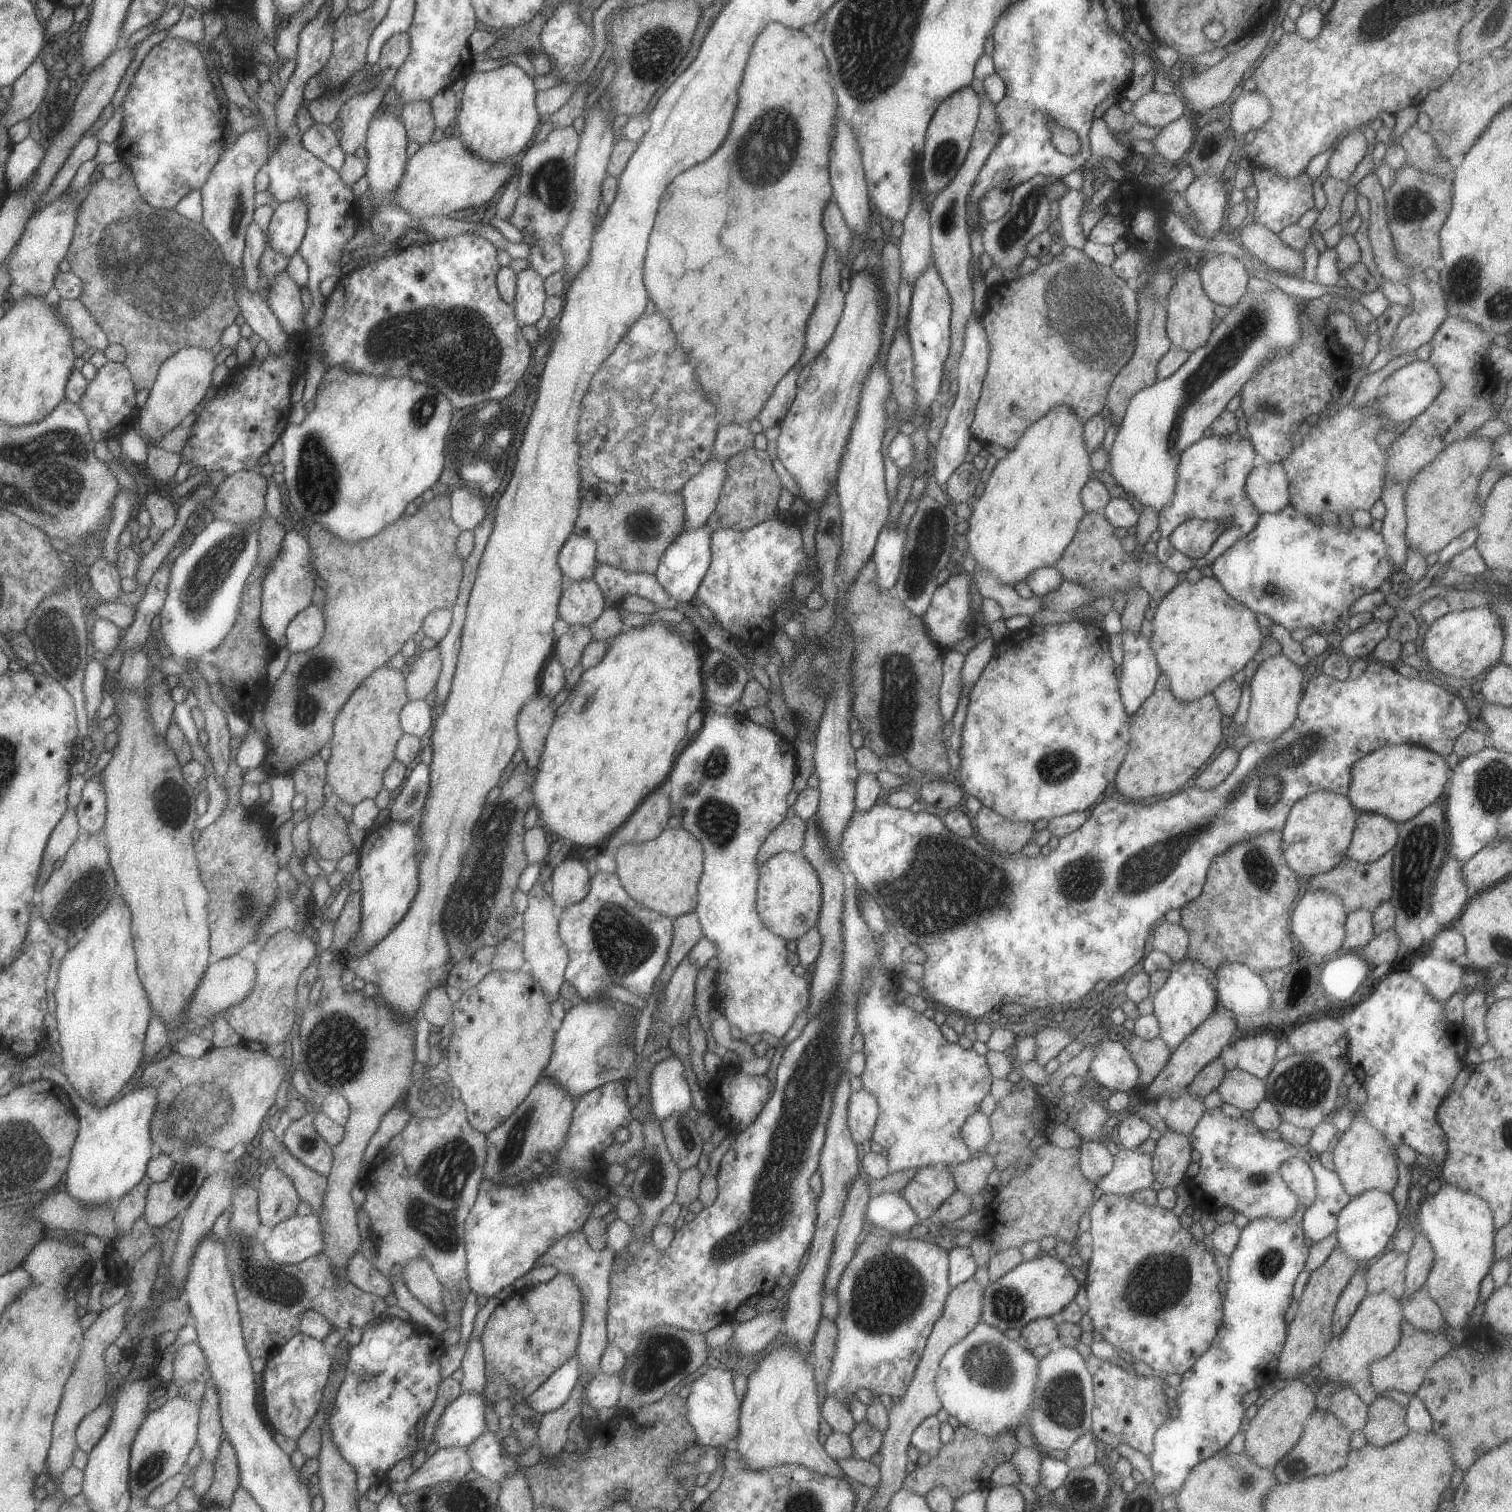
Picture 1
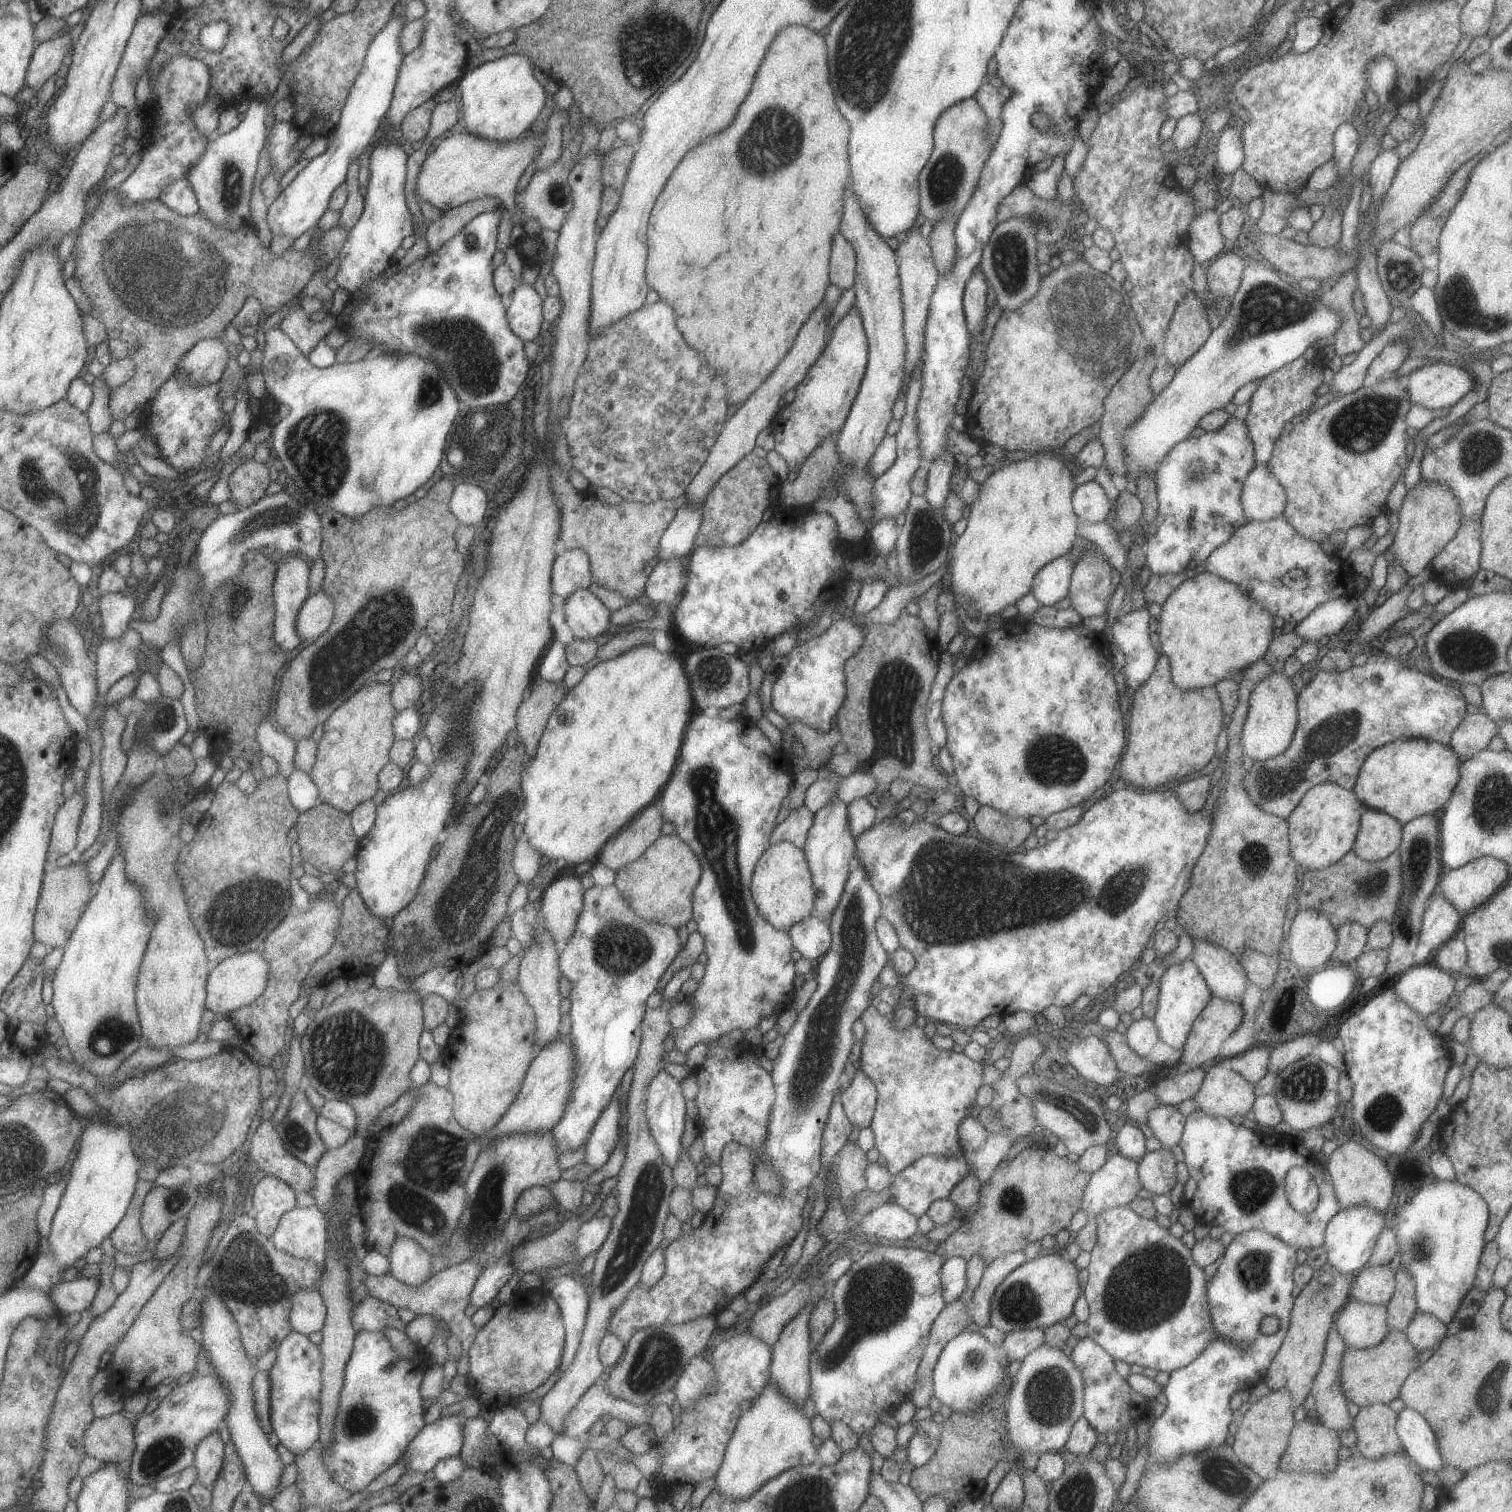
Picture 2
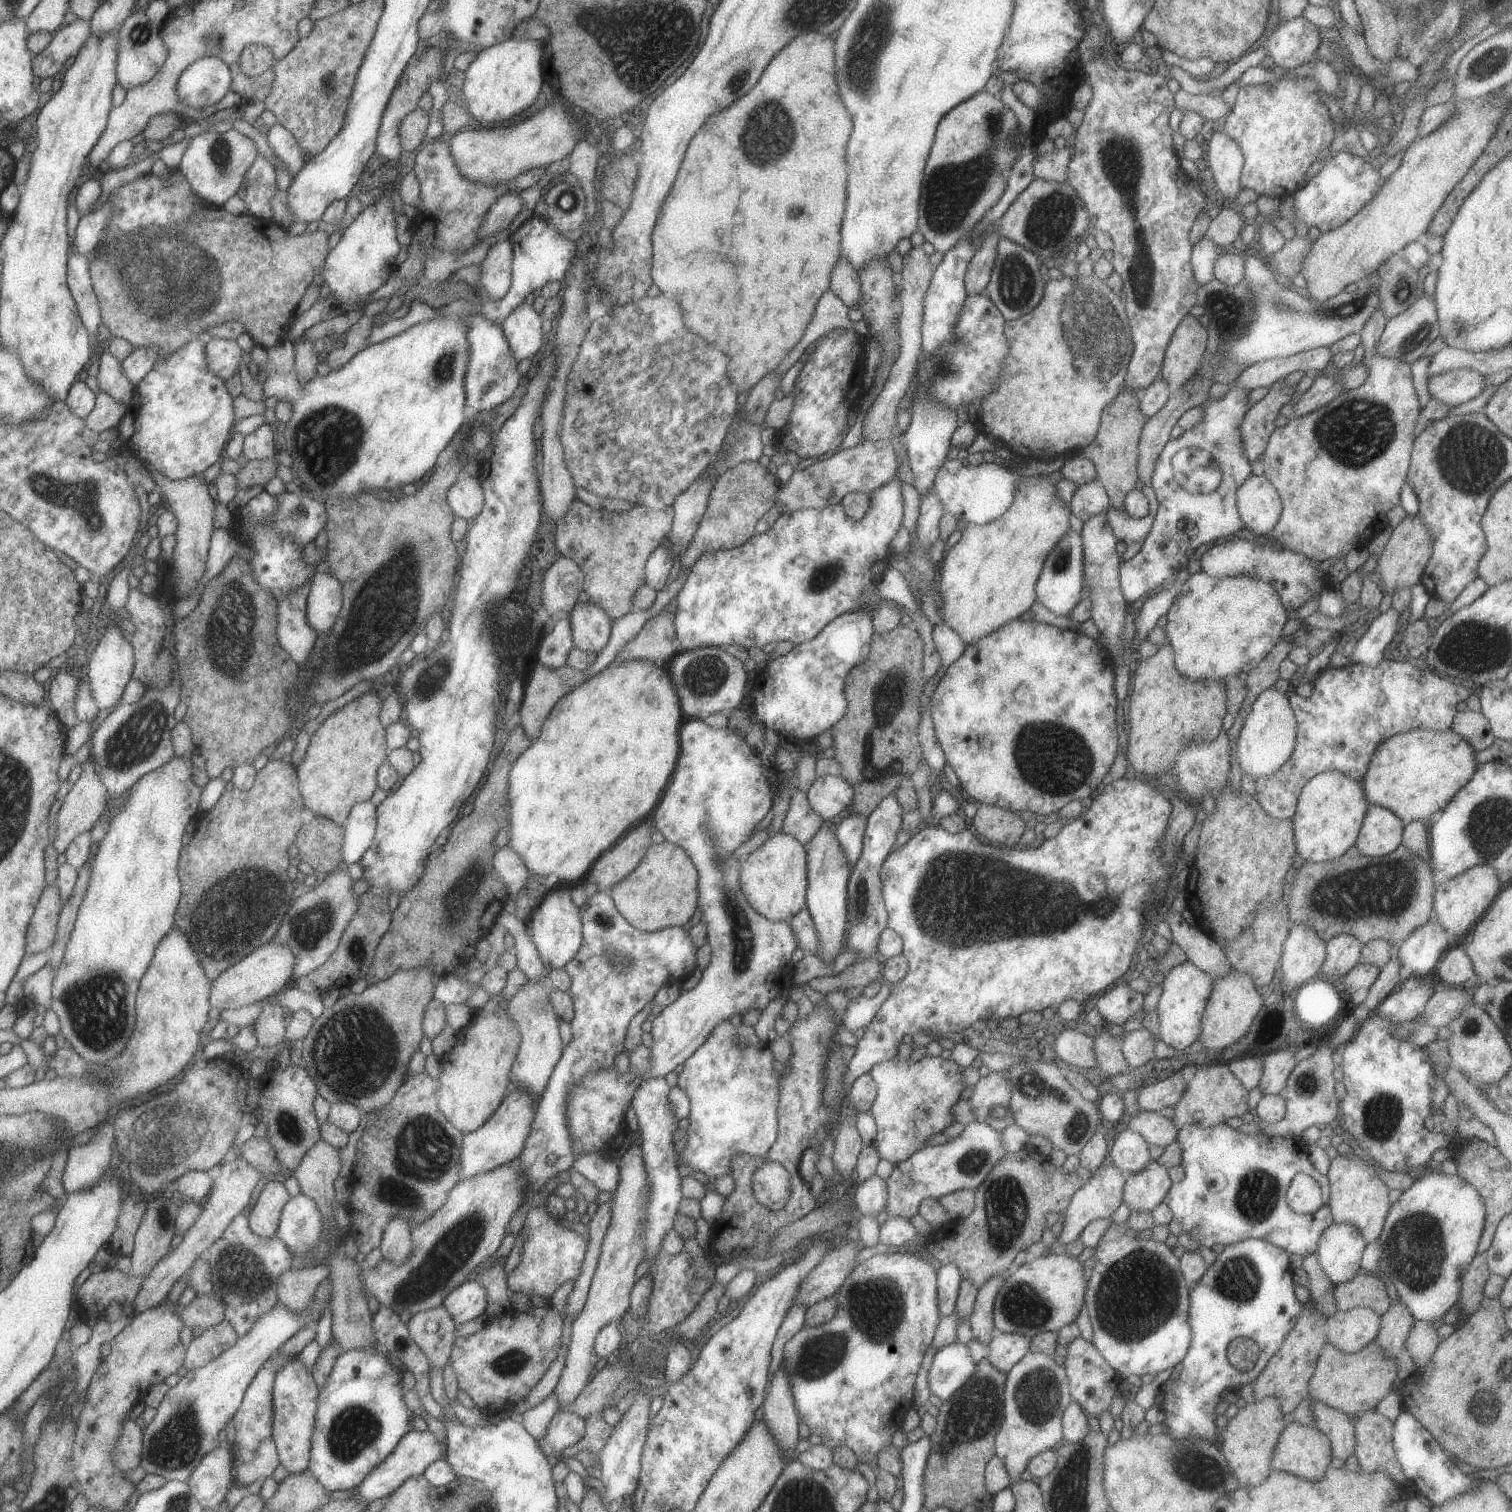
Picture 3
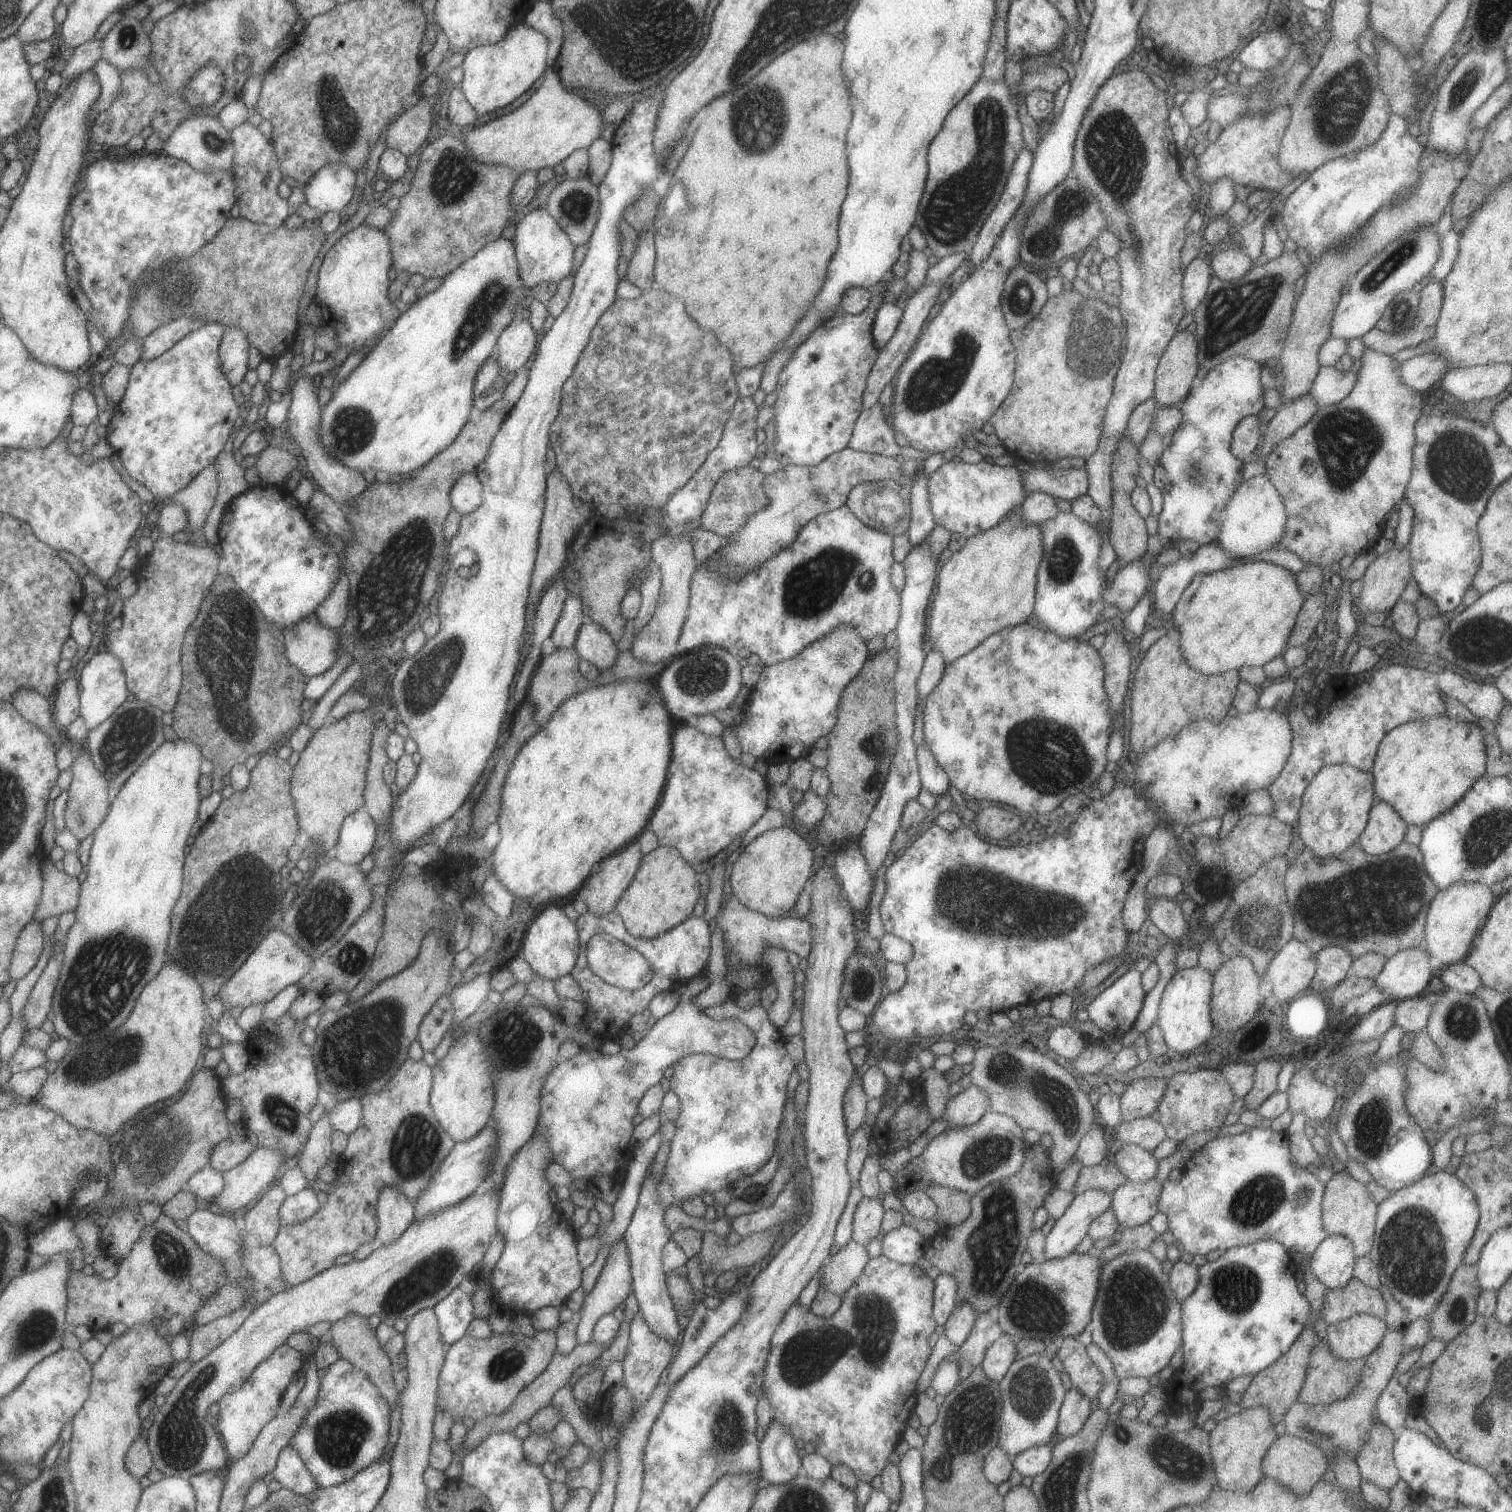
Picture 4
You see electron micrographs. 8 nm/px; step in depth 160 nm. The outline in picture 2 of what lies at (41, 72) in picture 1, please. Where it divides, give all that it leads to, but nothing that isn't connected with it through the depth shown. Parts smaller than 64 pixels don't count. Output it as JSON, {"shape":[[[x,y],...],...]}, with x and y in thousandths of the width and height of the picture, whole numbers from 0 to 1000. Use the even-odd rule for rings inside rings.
{"shape":[[[46,20],[37,26],[29,27],[24,32],[23,38],[18,50],[18,57],[21,58],[24,62],[27,61],[29,56],[41,46],[44,36],[49,34],[49,25]]]}

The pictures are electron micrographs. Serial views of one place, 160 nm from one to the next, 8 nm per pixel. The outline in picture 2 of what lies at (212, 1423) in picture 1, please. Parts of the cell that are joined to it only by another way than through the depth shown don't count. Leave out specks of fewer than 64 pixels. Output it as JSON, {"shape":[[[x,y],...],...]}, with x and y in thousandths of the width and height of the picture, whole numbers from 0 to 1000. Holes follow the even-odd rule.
{"shape":[[[144,946],[140,947],[137,950],[135,950],[132,954],[132,956],[129,960],[129,970],[130,972],[130,979],[132,979],[136,984],[140,985],[143,977],[145,976],[147,972],[149,965],[149,953],[146,951]]]}

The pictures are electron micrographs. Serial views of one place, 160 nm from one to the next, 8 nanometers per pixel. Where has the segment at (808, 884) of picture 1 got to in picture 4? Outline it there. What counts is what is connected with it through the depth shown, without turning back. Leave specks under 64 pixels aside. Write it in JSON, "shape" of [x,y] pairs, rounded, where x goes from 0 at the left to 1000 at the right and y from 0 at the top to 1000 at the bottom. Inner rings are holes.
{"shape":[[[521,546],[505,550],[497,556],[485,571],[483,589],[496,602],[517,606],[524,602],[532,585],[537,581],[538,565],[536,558]]]}

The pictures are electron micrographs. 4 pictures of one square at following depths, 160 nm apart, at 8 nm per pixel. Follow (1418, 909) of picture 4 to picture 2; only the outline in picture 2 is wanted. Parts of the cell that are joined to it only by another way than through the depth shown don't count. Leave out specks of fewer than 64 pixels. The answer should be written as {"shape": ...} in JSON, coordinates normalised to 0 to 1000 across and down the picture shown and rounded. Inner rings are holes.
{"shape":[[[895,562],[884,571],[875,575],[863,575],[859,589],[859,602],[870,601],[876,603],[885,614],[891,610],[897,610],[905,614],[912,608],[921,608],[927,587],[927,567],[924,563],[912,569],[903,569]]]}

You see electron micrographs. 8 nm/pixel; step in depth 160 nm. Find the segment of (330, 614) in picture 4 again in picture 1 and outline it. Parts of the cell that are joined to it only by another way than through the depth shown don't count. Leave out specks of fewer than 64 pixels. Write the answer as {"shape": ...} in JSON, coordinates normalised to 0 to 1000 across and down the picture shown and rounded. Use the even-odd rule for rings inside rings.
{"shape":[[[206,399],[198,405],[190,415],[190,429],[193,432],[198,432],[208,429],[215,419],[215,406]]]}

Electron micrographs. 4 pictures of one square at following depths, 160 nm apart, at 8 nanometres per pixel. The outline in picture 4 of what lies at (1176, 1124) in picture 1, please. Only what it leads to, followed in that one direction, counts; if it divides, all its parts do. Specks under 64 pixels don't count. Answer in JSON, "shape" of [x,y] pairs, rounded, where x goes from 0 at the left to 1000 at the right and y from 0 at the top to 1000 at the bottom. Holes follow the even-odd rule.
{"shape":[[[762,739],[742,741],[739,753],[742,757],[752,757],[762,762],[772,752],[770,744]]]}

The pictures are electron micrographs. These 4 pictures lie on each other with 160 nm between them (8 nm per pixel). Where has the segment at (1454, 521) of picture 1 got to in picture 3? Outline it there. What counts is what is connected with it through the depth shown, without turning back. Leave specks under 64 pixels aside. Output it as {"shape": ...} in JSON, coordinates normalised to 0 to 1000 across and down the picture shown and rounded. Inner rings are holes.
{"shape":[[[938,339],[937,341],[930,341],[921,349],[921,354],[919,355],[915,366],[911,370],[910,378],[913,380],[913,383],[918,390],[918,392],[915,393],[921,394],[923,390],[934,389],[937,386],[939,386],[940,385],[940,379],[947,366],[947,354],[942,347],[942,344]]]}

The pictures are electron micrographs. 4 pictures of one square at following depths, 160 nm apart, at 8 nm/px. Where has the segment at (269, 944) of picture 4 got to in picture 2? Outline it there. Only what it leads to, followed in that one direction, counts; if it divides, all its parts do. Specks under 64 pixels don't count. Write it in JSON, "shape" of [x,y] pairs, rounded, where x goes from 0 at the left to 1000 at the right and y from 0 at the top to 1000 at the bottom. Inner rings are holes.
{"shape":[[[164,629],[149,634],[140,642],[138,646],[137,666],[142,671],[155,669],[161,665],[165,664],[175,656],[178,646],[178,639],[177,635],[173,632],[171,629]]]}

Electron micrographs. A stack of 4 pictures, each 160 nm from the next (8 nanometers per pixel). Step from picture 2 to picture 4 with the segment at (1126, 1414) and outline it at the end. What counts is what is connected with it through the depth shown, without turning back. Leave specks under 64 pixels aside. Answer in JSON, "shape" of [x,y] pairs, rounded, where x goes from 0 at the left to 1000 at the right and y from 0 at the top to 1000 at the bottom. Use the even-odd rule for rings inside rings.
{"shape":[[[705,884],[699,896],[708,911],[709,918],[714,919],[721,926],[727,925],[730,915],[729,909],[720,897],[719,890],[713,885]]]}

